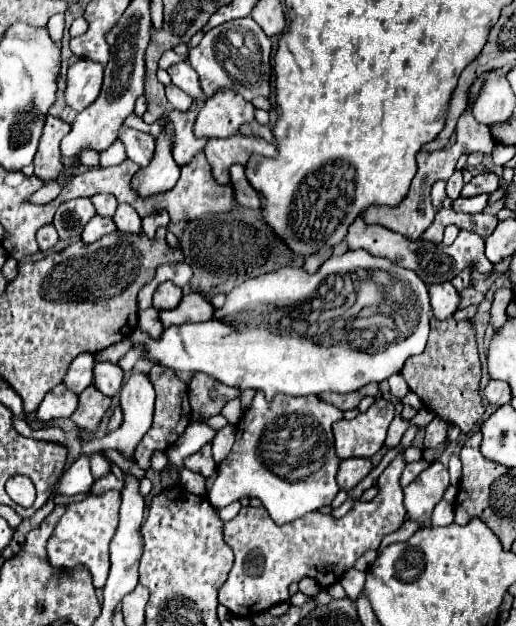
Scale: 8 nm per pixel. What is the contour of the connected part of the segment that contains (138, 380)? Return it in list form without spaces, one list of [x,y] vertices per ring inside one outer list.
[[[135,373],[133,377],[129,377],[129,381],[121,387],[121,409],[123,409],[121,427],[117,431],[105,435],[105,439],[83,443],[81,445],[81,455],[99,453],[101,449],[117,449],[125,459],[133,461],[135,447],[141,443],[143,435],[149,431],[149,427],[153,423],[153,403],[155,403],[155,391],[153,391],[153,385],[149,383],[149,379],[145,379],[143,373]]]

